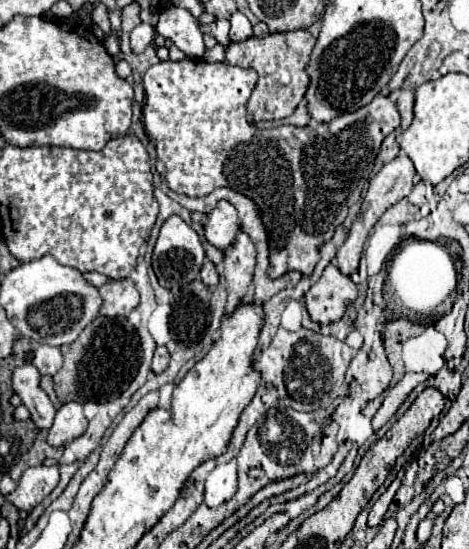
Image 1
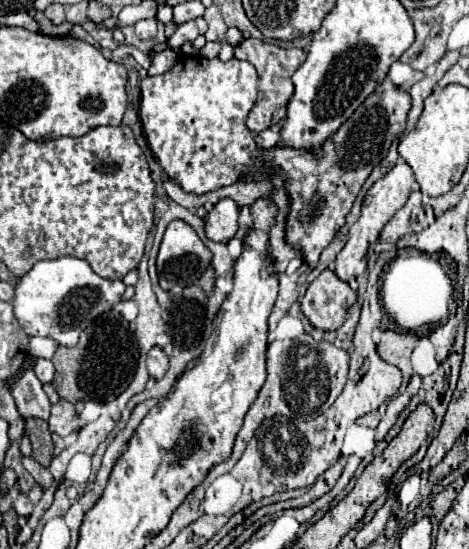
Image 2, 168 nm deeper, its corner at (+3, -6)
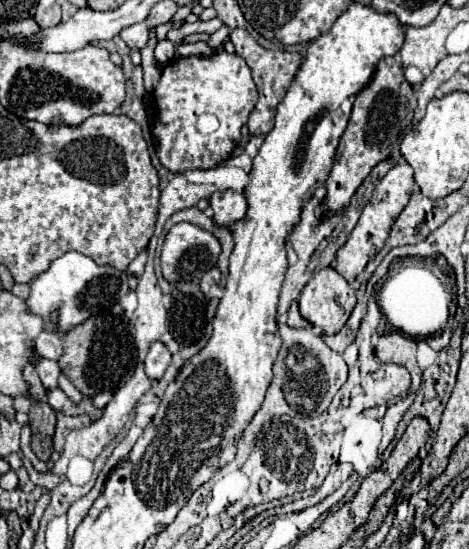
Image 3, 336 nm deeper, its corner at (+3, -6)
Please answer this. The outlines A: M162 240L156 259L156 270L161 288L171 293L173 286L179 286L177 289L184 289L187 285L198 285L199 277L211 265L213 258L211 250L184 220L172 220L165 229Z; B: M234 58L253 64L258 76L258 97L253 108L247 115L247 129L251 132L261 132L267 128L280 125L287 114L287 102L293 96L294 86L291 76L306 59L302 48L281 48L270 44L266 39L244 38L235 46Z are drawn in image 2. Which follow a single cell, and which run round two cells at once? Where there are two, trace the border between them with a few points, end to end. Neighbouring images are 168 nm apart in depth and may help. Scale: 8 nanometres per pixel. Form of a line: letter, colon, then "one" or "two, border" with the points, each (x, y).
A: one
B: one

